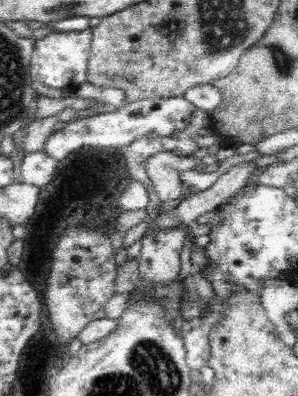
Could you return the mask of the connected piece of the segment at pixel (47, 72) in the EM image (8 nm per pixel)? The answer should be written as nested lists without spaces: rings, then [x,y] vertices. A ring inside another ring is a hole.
[[[89,28],[81,33],[51,33],[43,39],[37,40],[34,47],[31,64],[32,78],[40,81],[51,89],[73,91],[81,83],[85,83],[92,29]]]

